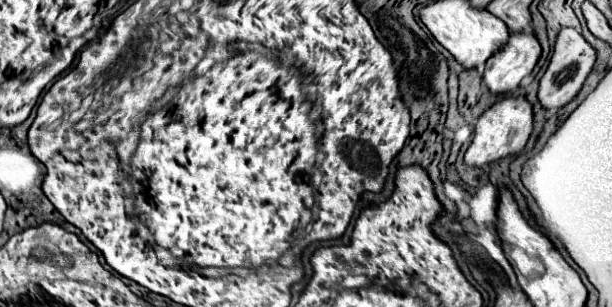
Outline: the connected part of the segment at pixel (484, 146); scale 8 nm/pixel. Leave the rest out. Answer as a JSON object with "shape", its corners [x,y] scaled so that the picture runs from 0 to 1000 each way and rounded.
{"shape":[[[853,306],[820,313],[781,378],[781,397],[775,410],[775,456],[761,489],[758,528],[765,541],[788,547],[791,534],[817,521],[830,502],[846,502],[850,489],[856,489],[866,430],[869,430],[869,345],[856,326]]]}

